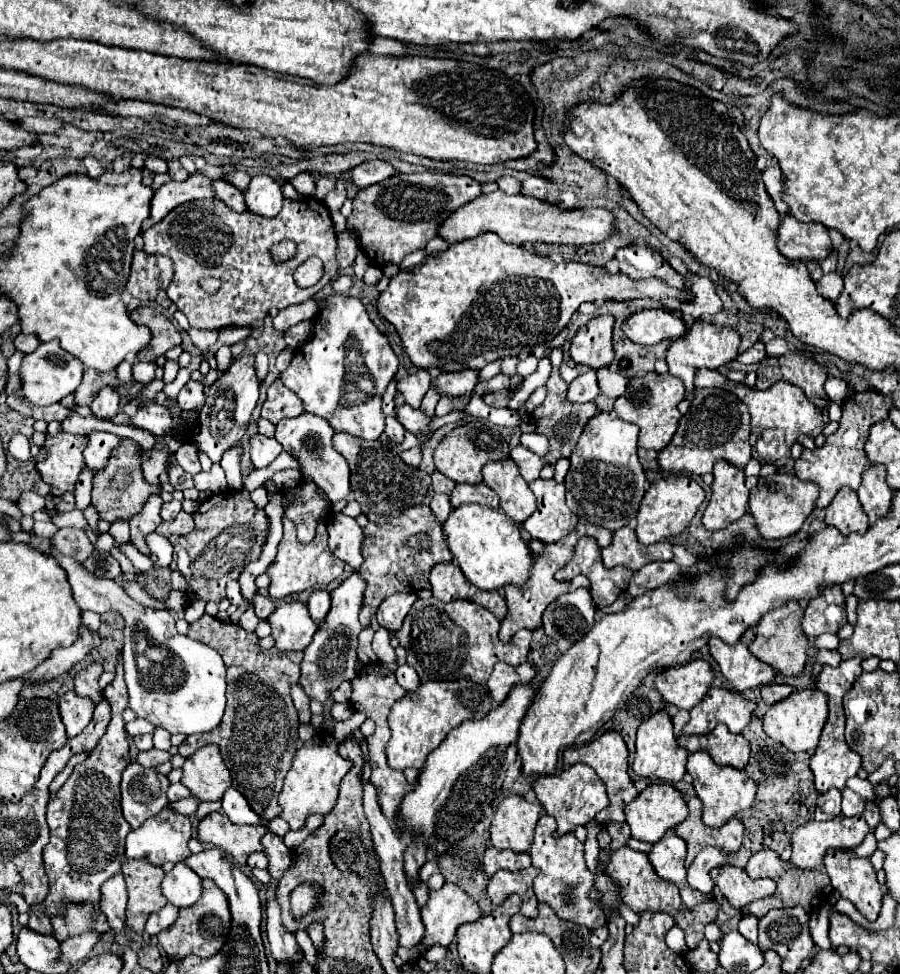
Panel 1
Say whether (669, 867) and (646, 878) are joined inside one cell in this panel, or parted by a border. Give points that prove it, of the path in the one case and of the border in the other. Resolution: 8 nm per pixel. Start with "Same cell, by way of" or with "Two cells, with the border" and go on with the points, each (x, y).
Two cells, with the border (647, 854), (657, 876), (677, 886), (685, 906), (688, 906), (690, 909)

